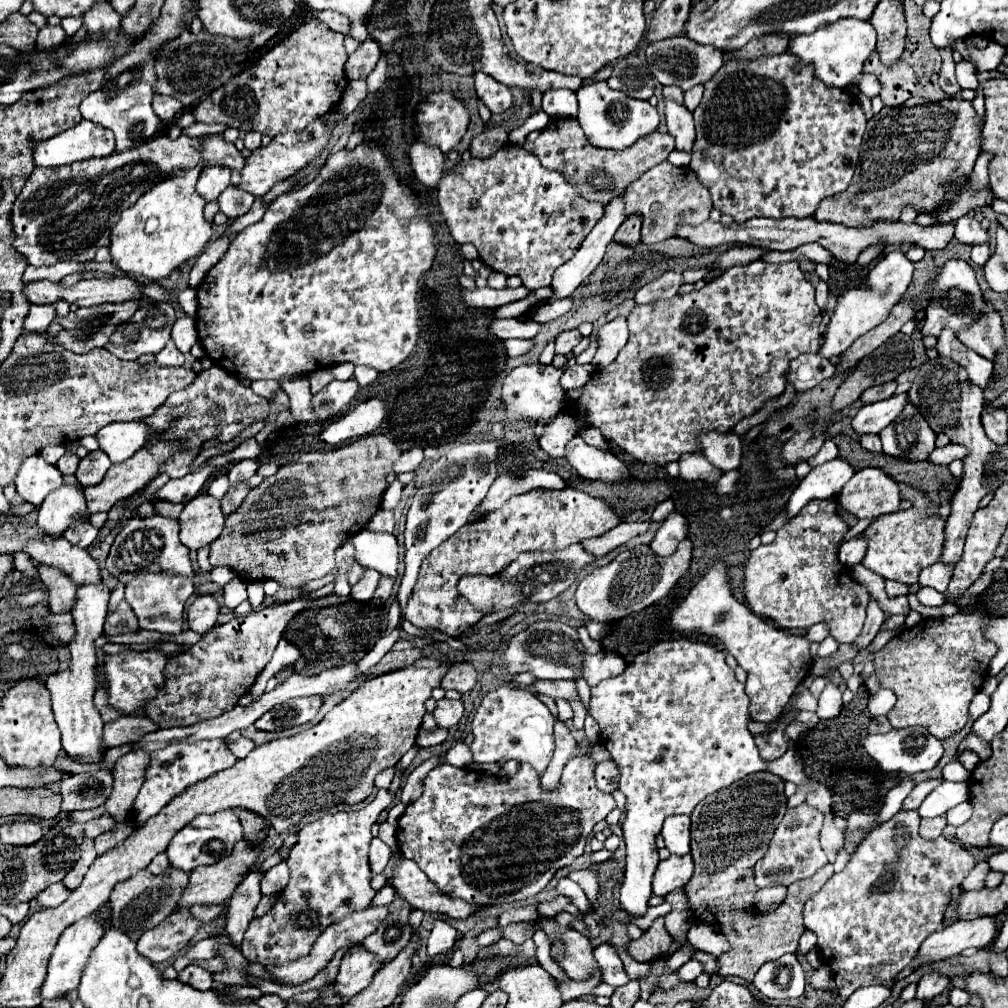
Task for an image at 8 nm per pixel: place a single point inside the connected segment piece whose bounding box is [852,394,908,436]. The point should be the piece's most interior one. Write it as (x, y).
(871, 419)

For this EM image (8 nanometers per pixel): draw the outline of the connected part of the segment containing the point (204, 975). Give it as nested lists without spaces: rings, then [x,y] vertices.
[[[186,966],[180,974],[178,980],[182,984],[188,984],[196,990],[210,990],[212,988],[212,974],[208,970],[204,970],[202,966]]]

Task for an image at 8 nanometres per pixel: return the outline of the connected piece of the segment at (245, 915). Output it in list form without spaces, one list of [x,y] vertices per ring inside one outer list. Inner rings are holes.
[[[252,870],[242,884],[236,888],[234,896],[230,898],[230,908],[228,908],[228,924],[226,924],[226,934],[232,942],[232,946],[240,948],[244,932],[248,928],[248,922],[254,918],[254,910],[262,898],[260,894],[260,880],[262,872]]]

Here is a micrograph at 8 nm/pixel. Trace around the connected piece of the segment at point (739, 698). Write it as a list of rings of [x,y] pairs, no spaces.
[[[688,638],[658,642],[648,652],[638,654],[624,674],[602,680],[592,688],[590,716],[598,720],[600,742],[608,748],[612,760],[616,760],[622,770],[620,790],[628,800],[626,822],[622,826],[626,842],[626,876],[620,888],[620,904],[630,916],[640,918],[648,910],[648,898],[652,896],[652,876],[660,862],[656,836],[660,834],[662,822],[668,816],[692,814],[698,802],[708,794],[714,794],[720,788],[726,788],[732,782],[762,770],[794,782],[796,786],[810,784],[808,776],[804,774],[802,758],[794,748],[772,762],[760,758],[754,736],[748,730],[748,722],[752,720],[748,706],[750,698],[744,692],[744,684],[736,680],[734,670],[724,660],[724,652],[710,644]]]

